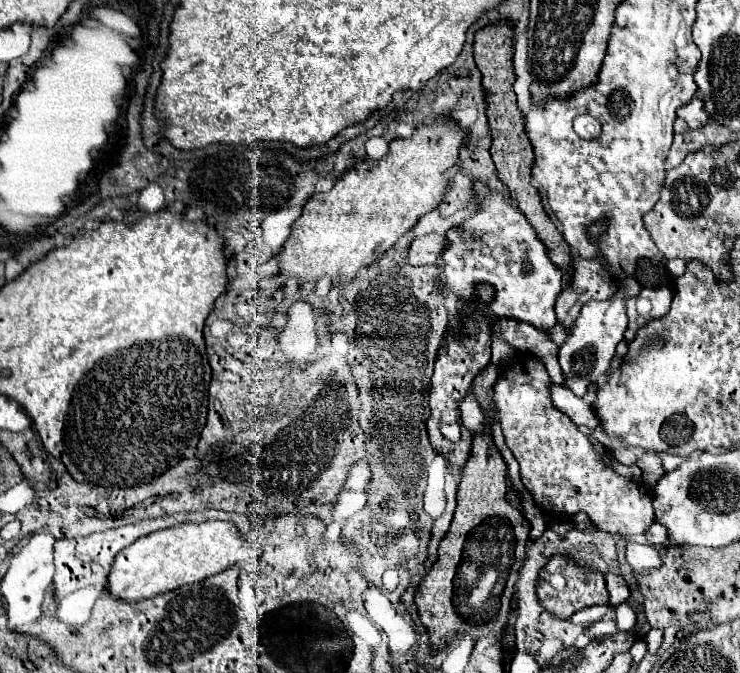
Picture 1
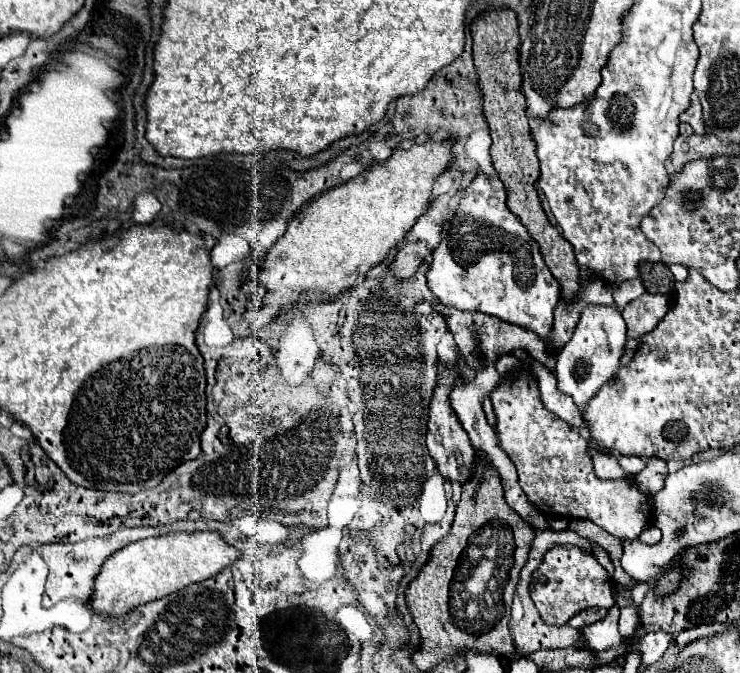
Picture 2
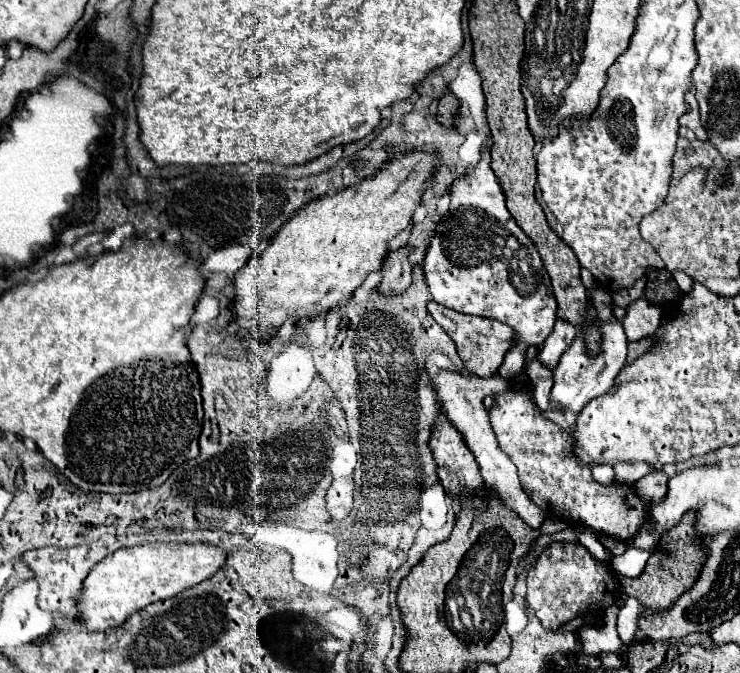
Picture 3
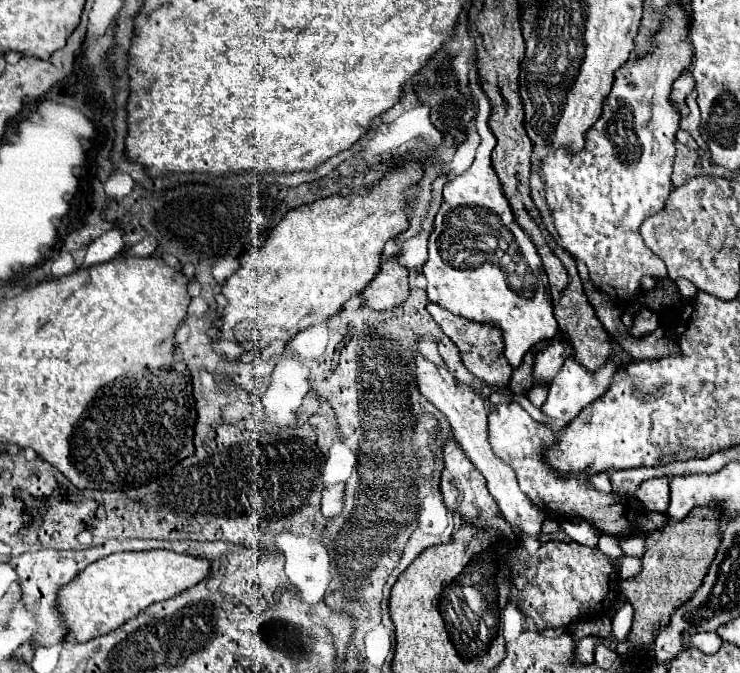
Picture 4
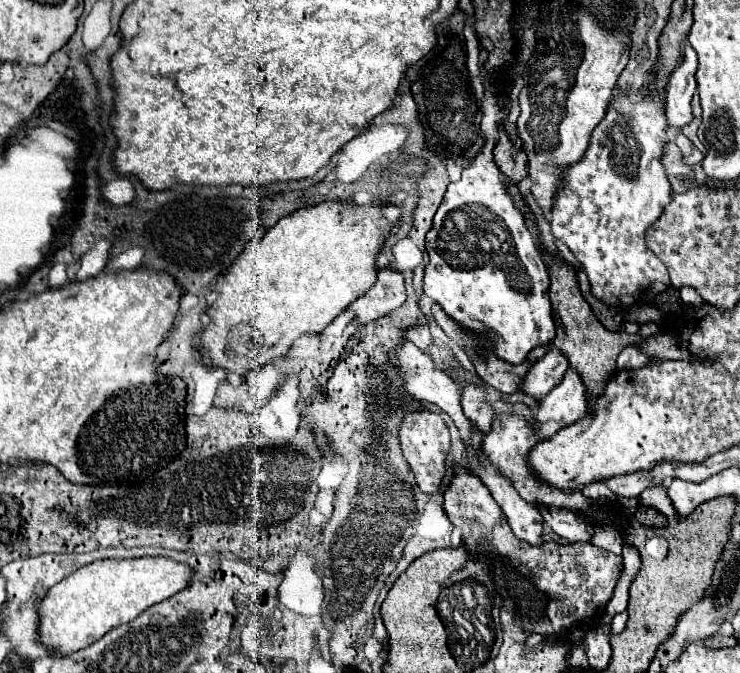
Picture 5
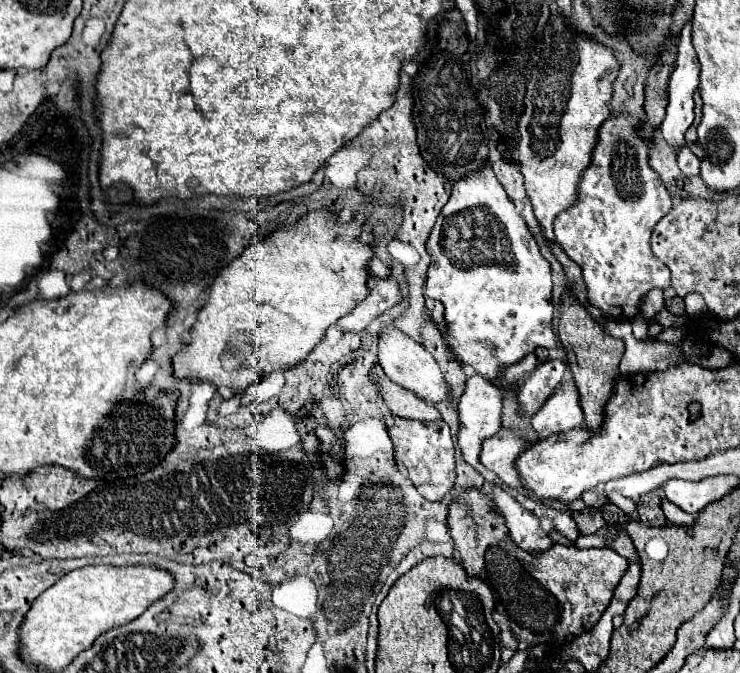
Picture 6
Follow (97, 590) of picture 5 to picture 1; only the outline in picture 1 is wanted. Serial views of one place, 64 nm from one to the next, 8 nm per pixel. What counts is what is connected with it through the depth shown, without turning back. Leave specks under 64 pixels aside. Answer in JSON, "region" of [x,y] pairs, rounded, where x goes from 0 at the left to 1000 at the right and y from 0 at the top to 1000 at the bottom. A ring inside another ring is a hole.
{"region":[[[284,773],[273,779],[243,779],[205,790],[168,814],[154,829],[151,847],[143,859],[143,880],[170,895],[200,892],[249,868],[278,862],[322,835],[351,826],[354,817],[343,814],[332,799],[327,799],[311,776]]]}

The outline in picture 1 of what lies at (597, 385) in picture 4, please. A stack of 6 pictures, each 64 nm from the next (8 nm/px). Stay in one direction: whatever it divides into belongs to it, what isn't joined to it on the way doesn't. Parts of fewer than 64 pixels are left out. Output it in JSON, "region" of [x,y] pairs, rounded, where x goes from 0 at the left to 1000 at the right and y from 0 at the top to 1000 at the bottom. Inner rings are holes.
{"region":[[[835,431],[824,446],[816,449],[795,449],[786,455],[784,473],[776,478],[773,496],[759,511],[754,523],[754,538],[762,553],[762,577],[773,579],[781,591],[786,591],[795,582],[797,571],[816,568],[824,553],[827,532],[832,526],[832,514],[843,505],[843,493],[849,484],[846,473],[846,449],[841,443],[841,434]]]}

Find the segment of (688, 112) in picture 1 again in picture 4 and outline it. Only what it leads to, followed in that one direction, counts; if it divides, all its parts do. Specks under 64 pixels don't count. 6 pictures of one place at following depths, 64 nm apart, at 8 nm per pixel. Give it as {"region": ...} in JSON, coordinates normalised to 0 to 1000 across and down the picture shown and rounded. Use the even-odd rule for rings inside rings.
{"region":[[[941,140],[930,143],[930,163],[932,163],[932,169],[922,178],[922,193],[927,193],[941,211],[946,211],[949,208],[946,196],[943,196],[943,190],[946,190],[946,160],[941,155]]]}

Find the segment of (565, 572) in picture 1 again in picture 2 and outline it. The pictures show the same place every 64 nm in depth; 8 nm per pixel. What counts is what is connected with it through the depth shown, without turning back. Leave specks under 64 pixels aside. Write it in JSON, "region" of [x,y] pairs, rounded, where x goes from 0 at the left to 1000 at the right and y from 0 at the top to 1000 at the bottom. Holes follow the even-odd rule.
{"region":[[[773,808],[749,811],[735,823],[735,832],[716,865],[716,889],[735,927],[749,930],[762,930],[773,915],[792,903],[824,903],[830,897],[827,862],[822,850],[805,835],[800,823]]]}

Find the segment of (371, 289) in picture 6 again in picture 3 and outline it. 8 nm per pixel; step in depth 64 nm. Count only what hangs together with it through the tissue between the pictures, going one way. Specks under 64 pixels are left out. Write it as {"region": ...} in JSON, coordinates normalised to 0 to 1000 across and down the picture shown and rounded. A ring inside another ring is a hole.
{"region":[[[543,366],[535,374],[524,377],[519,392],[516,392],[516,413],[511,422],[511,437],[516,440],[535,440],[538,434],[549,434],[549,428],[554,425],[557,413],[557,392],[551,389],[551,377],[554,368]]]}

